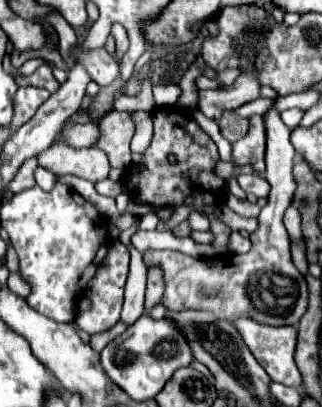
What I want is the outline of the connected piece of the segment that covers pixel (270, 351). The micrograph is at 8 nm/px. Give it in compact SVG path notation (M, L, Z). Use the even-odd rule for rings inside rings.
M241 314L239 318L233 320L233 326L237 328L237 332L241 334L243 342L247 344L247 348L251 350L251 354L257 358L257 362L265 368L265 372L269 374L269 378L273 382L285 384L285 386L293 386L299 388L301 386L301 374L295 366L295 348L297 348L297 328L295 326L265 326L255 322L251 316Z

